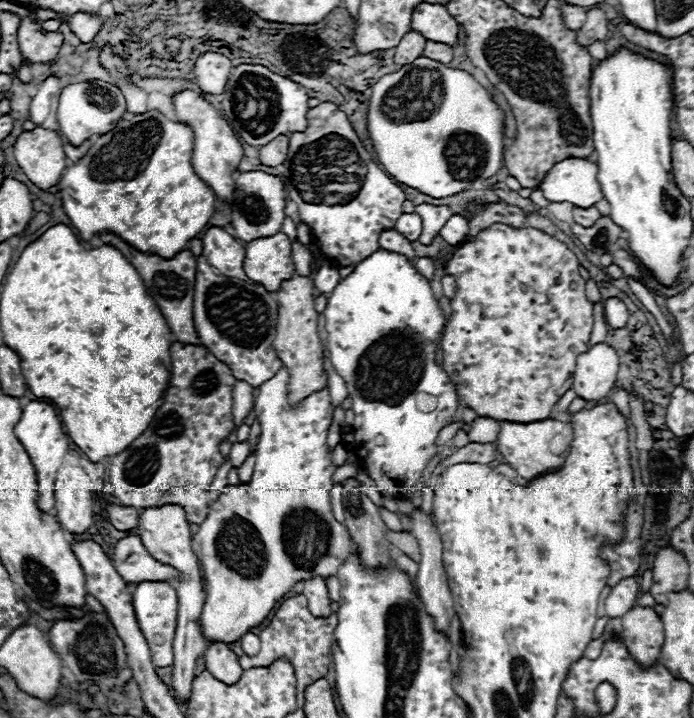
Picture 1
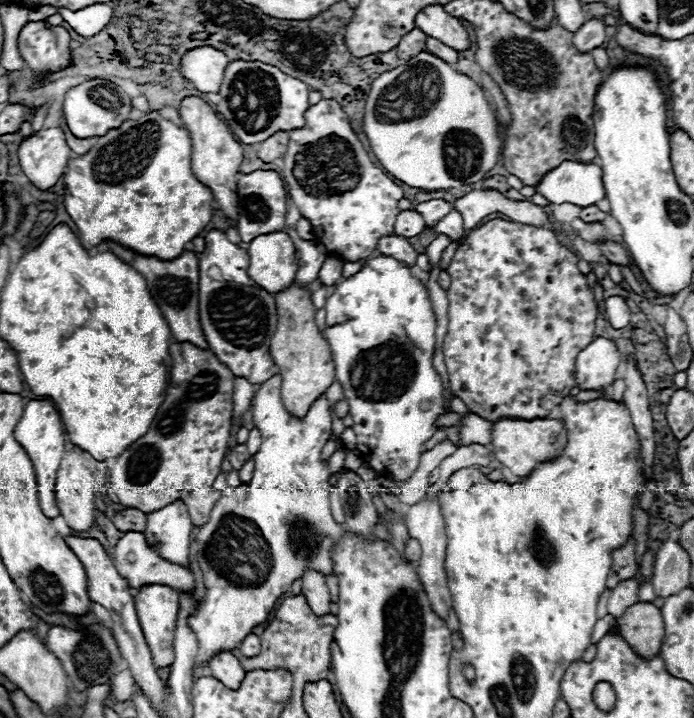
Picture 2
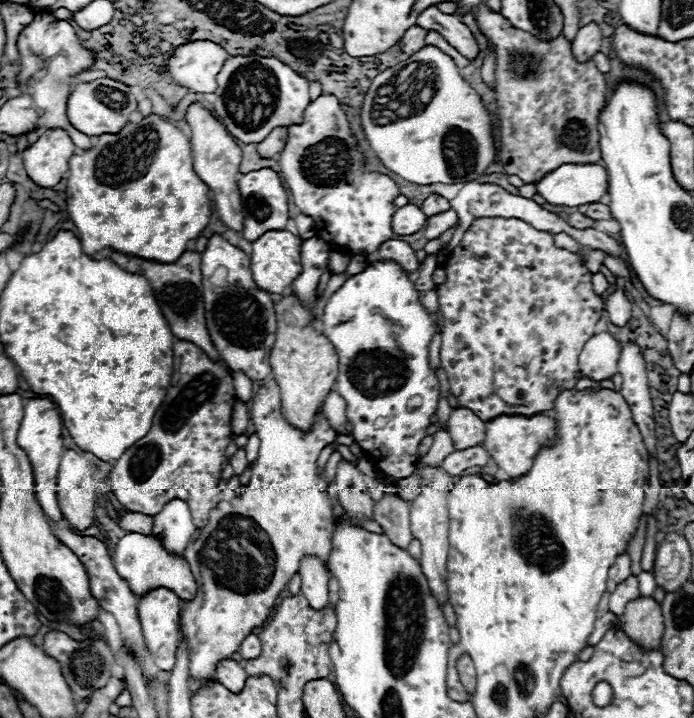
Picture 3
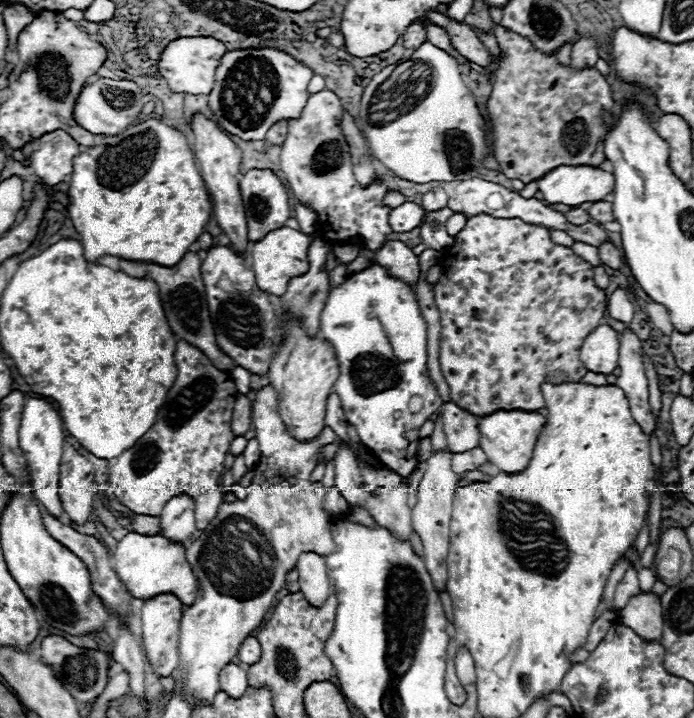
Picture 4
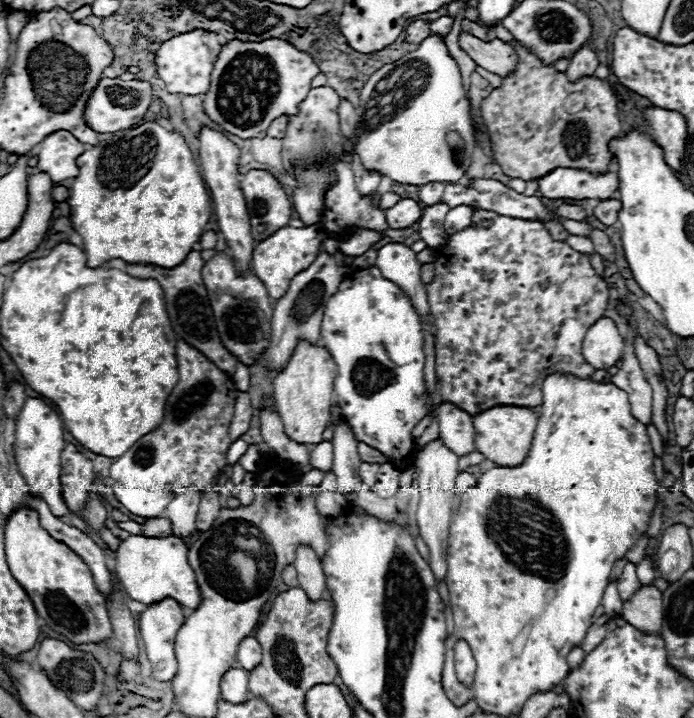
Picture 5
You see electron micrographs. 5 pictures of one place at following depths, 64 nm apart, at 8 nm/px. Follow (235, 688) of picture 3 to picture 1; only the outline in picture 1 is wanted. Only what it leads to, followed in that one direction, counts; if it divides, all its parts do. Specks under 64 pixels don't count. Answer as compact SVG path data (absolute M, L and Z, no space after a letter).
M210 644L204 652L206 670L220 682L232 686L242 676L242 666L238 662L238 656L226 646L226 644Z

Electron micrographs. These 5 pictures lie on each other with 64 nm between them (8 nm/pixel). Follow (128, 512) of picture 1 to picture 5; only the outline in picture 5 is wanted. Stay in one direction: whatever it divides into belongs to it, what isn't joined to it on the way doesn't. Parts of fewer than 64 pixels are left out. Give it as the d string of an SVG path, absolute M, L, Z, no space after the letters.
M148 518L142 530L144 536L156 536L156 538L172 536L172 524L168 522L168 518Z

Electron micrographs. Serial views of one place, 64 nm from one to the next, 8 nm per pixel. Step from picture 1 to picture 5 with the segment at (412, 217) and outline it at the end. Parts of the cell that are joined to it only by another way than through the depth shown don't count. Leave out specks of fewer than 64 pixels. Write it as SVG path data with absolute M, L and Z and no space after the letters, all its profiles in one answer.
M402 198L392 208L386 208L384 214L386 214L388 226L398 230L398 228L406 228L406 226L414 224L422 216L422 208L420 208L420 204L416 200Z

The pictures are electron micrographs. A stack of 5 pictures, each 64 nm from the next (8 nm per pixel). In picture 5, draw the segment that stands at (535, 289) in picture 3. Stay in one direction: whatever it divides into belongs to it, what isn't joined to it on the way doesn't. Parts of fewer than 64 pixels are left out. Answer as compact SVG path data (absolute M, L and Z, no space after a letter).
M476 210L472 222L482 220L492 220L492 226L462 228L448 236L434 262L436 276L426 284L430 312L436 320L440 404L452 402L468 414L478 414L492 406L540 406L542 396L528 396L526 390L546 374L564 370L578 378L590 378L596 372L584 362L580 348L588 328L604 316L610 298L608 282L592 268L586 254L576 252L566 242L552 240L542 222Z

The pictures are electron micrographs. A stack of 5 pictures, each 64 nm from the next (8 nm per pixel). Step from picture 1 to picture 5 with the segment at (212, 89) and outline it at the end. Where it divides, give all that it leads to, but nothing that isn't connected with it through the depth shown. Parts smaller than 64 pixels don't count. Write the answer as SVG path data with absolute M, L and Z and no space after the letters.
M192 30L188 34L178 34L170 38L168 42L160 44L160 50L156 50L156 68L158 76L164 80L168 92L182 92L182 94L204 94L210 86L210 72L212 64L220 52L220 44L216 40L216 34L206 30Z

